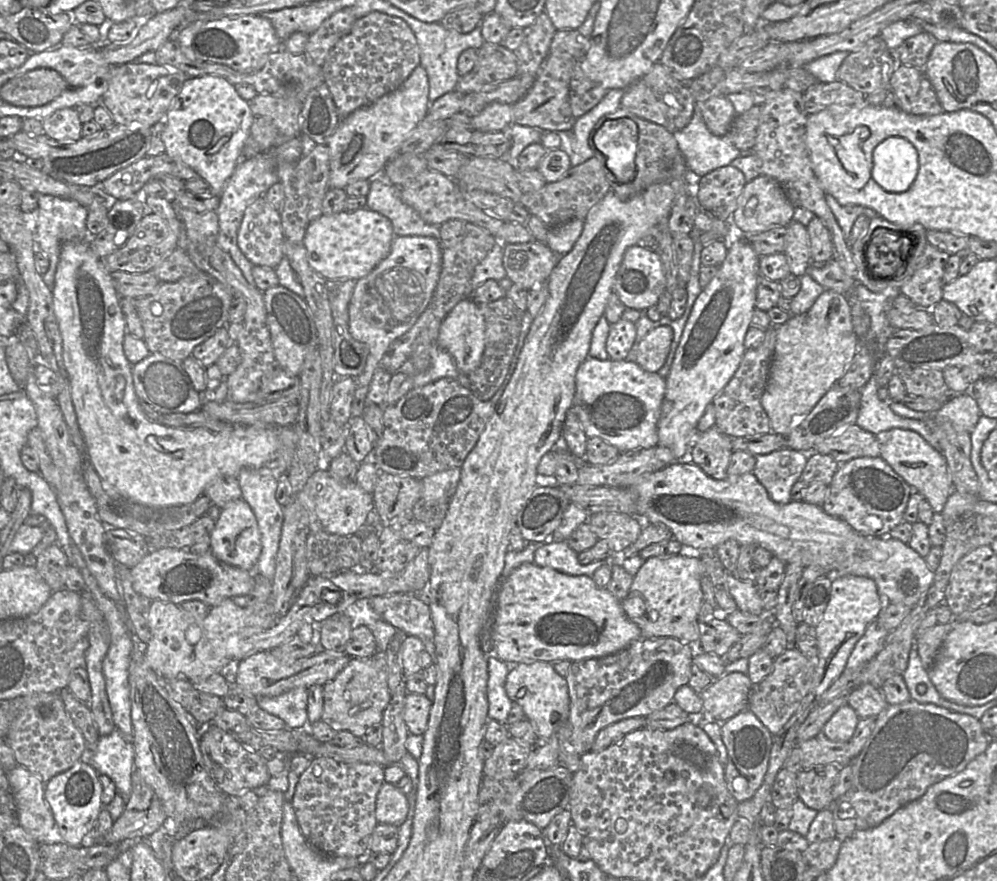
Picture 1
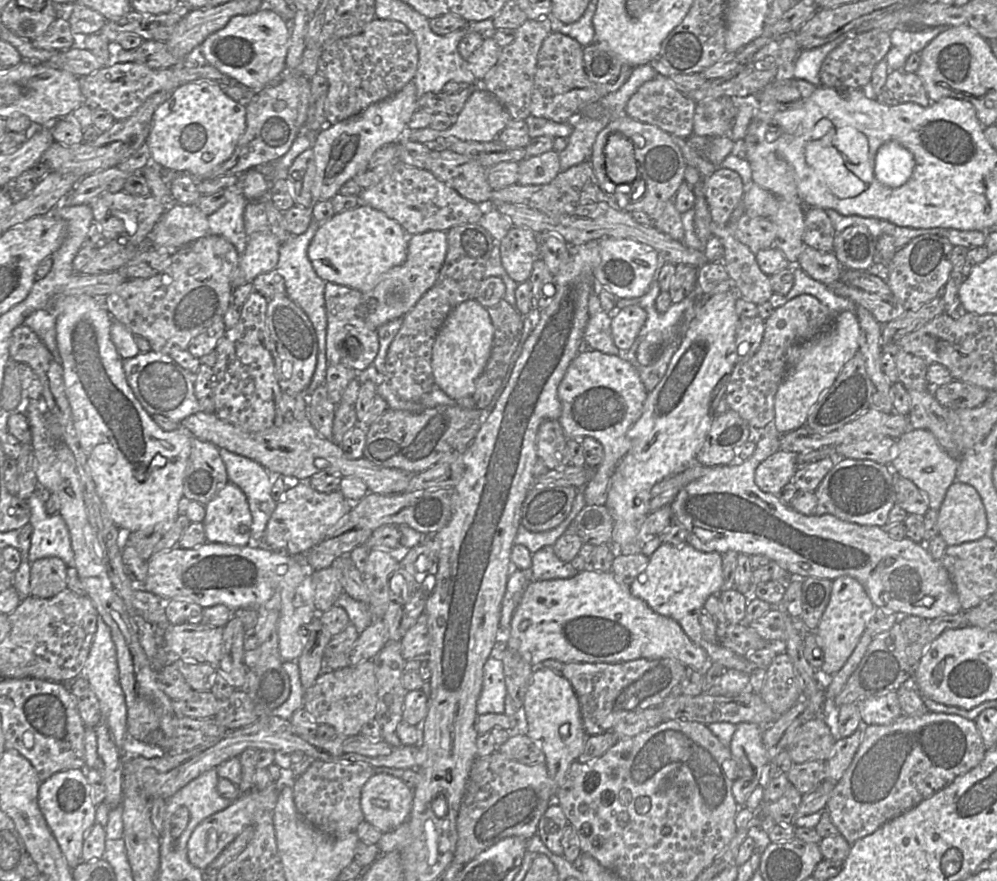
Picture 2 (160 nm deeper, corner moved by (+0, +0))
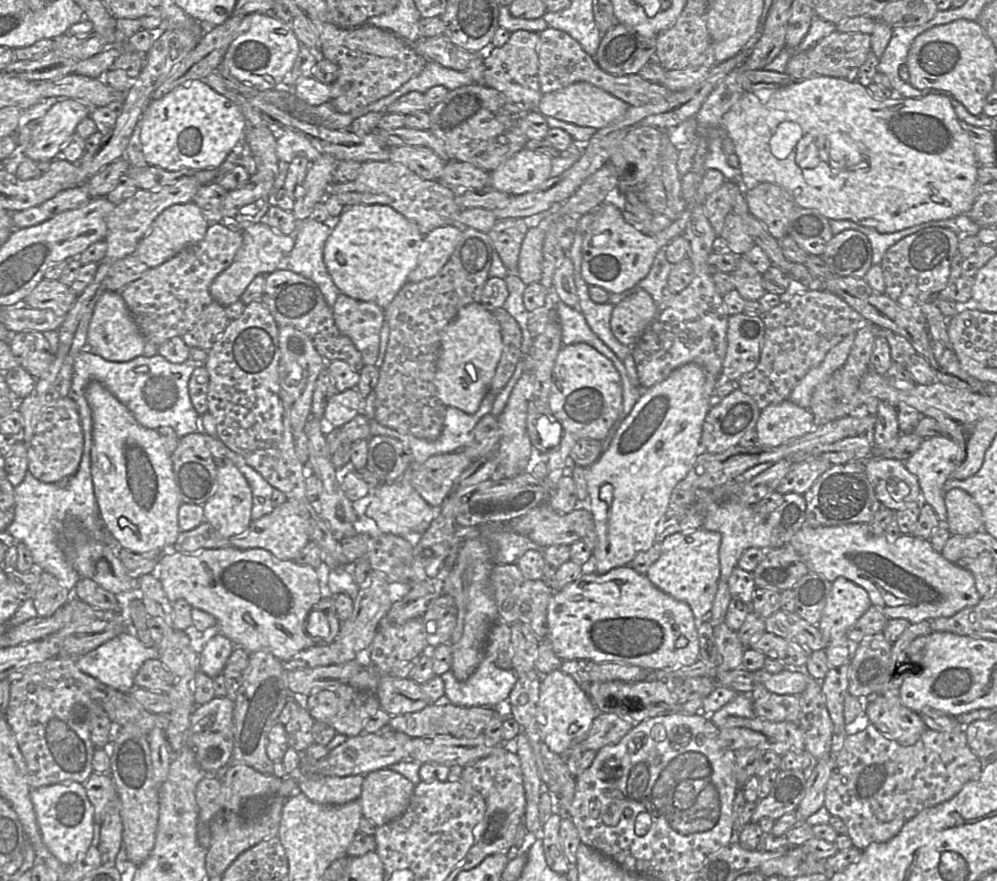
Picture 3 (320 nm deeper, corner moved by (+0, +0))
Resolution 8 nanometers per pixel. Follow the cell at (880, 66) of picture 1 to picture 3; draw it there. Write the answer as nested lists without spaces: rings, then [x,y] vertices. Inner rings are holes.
[[[834,31],[822,38],[808,50],[793,55],[787,63],[785,73],[790,75],[795,81],[820,76],[837,77],[855,81],[859,69],[865,62],[870,51],[871,37],[869,34]]]

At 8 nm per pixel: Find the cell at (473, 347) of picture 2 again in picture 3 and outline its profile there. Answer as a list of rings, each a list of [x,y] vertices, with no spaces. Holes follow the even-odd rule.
[[[470,303],[442,330],[434,384],[445,407],[474,414],[489,390],[502,352],[500,326],[492,312],[480,303]]]

